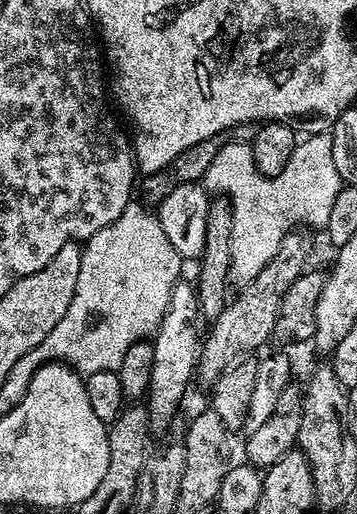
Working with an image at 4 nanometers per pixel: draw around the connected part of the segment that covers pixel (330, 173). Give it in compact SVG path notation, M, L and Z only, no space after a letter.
M327 134L308 135L295 149L292 147L283 171L276 176L265 176L256 168L250 143L224 143L209 170L205 170L201 183L208 193L231 201L231 280L239 286L253 282L269 266L269 258L277 254L277 246L290 232L300 226L326 229L341 187L331 161L331 138Z

